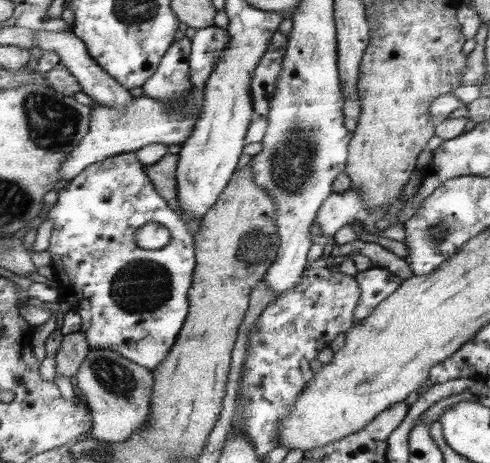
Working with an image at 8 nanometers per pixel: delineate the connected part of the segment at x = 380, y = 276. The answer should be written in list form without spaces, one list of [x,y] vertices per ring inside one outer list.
[[[372,265],[364,271],[359,271],[355,278],[358,285],[362,287],[362,307],[358,307],[358,321],[362,323],[376,309],[376,306],[385,301],[401,285],[402,278],[390,275],[383,267]]]

